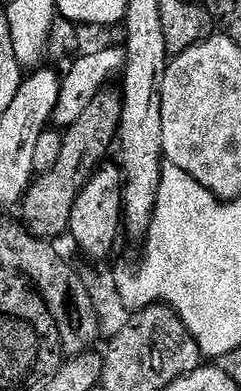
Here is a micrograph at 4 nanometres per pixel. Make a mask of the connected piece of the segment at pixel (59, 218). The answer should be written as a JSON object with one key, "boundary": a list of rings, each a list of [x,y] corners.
{"boundary":[[[116,87],[104,89],[96,95],[74,124],[63,130],[64,142],[60,152],[58,163],[50,167],[48,173],[41,173],[28,186],[24,194],[22,208],[24,217],[22,224],[36,237],[45,239],[57,239],[68,233],[70,223],[70,211],[73,210],[74,201],[86,187],[86,183],[94,175],[94,171],[109,160],[108,152],[113,152],[120,136],[120,124],[122,123],[122,107],[124,99],[121,90]]]}

